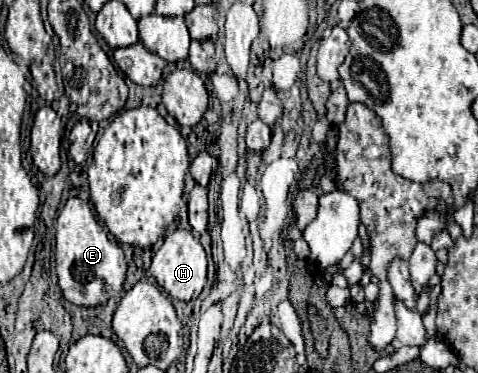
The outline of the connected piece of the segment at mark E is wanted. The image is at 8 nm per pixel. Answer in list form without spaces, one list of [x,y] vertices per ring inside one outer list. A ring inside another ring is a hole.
[[[70,198],[56,220],[56,274],[62,296],[68,302],[86,308],[100,306],[114,296],[122,288],[126,276],[122,248],[108,238],[104,226],[100,226],[90,206],[80,198]],[[104,286],[108,286],[110,292],[104,292]]]

